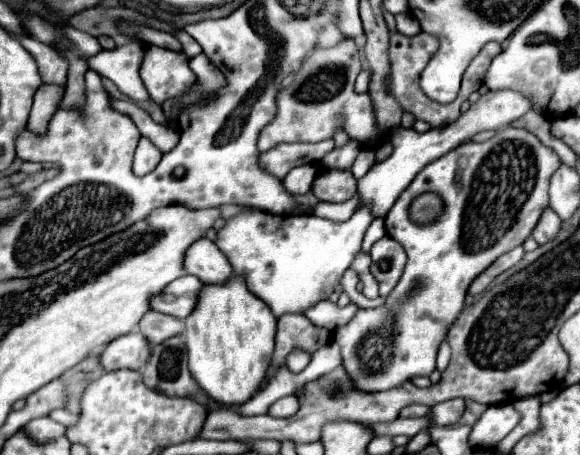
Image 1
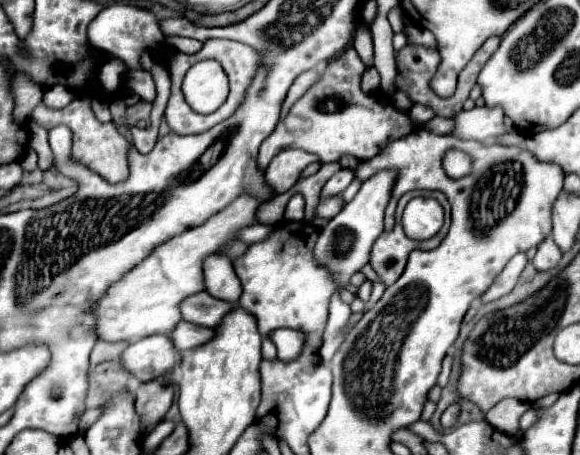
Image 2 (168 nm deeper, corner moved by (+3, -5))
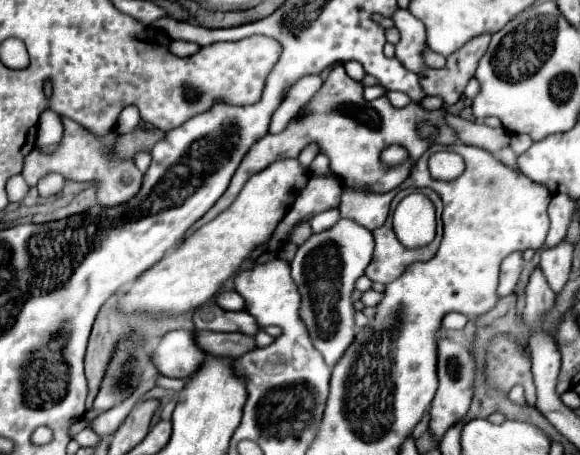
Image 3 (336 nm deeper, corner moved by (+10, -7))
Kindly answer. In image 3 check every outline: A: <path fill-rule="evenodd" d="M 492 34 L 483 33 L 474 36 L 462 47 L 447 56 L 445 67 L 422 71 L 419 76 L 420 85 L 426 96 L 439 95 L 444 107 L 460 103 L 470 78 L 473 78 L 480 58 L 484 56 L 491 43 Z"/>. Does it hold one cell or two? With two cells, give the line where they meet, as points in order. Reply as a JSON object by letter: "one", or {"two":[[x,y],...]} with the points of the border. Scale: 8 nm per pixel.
{"A":"one"}

